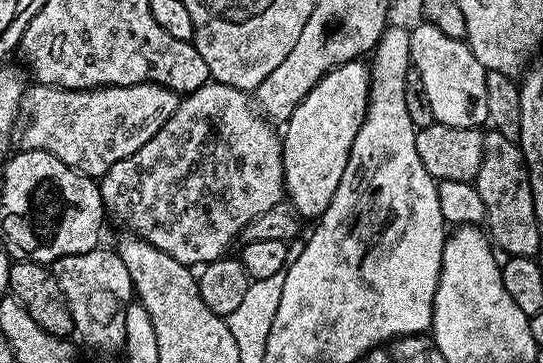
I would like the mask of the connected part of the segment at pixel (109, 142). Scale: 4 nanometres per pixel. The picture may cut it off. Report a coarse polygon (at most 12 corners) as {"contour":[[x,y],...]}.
{"contour":[[165,85],[26,88],[21,149],[99,179],[175,115]]}

